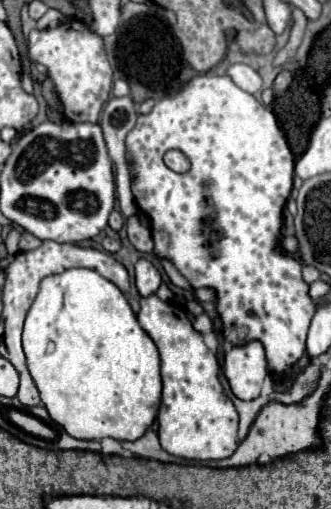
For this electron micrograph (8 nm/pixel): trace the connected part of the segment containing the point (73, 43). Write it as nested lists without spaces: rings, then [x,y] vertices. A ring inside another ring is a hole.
[[[64,19],[54,29],[32,29],[28,35],[28,51],[34,63],[48,69],[48,77],[54,81],[56,93],[64,105],[64,115],[74,123],[98,123],[112,89],[112,67],[106,57],[104,39],[82,21]]]

